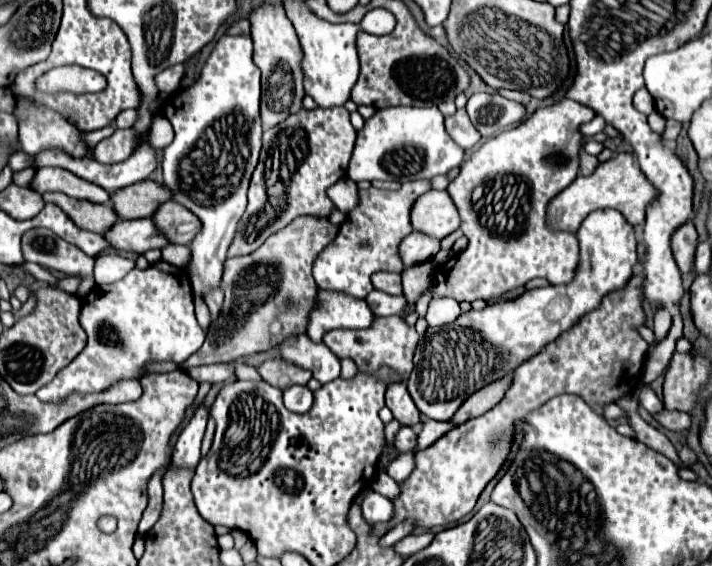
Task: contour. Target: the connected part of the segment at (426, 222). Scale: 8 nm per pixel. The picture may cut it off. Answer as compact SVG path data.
M428 191L412 207L412 227L430 237L444 239L460 227L460 213L448 191Z

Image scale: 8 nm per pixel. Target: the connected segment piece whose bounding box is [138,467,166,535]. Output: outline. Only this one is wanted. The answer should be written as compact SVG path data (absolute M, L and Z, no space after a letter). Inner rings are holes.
M160 467L148 481L148 507L138 527L140 535L146 535L146 531L158 521L162 513L162 475L164 473L166 473L166 467Z

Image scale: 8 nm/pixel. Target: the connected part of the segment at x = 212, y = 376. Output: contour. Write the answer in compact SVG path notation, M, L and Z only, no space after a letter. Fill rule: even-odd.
M222 363L222 365L192 367L192 371L188 369L188 375L192 375L198 383L224 383L234 377L234 365Z

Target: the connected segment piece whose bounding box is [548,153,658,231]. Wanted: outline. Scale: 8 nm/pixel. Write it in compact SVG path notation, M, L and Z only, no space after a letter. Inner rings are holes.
M618 153L616 157L600 163L590 177L578 175L570 187L558 193L556 199L552 199L548 205L548 223L554 229L578 231L580 223L588 217L588 213L596 209L612 207L612 209L618 209L634 227L642 227L646 221L646 207L656 199L658 199L658 191L642 173L636 161L636 155Z

